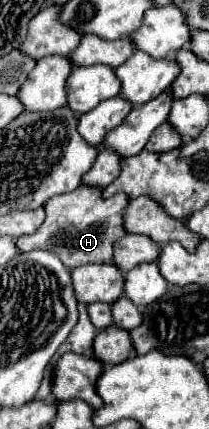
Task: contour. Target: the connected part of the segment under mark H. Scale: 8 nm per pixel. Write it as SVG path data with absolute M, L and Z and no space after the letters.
M79 186L69 194L53 196L45 204L45 222L31 236L17 238L17 248L21 252L29 252L33 248L49 250L61 258L61 262L69 268L77 268L83 264L111 264L113 244L117 238L125 234L123 228L123 212L129 204L127 194L115 194L113 198L101 198L101 188Z

